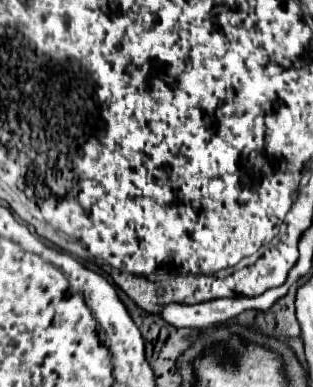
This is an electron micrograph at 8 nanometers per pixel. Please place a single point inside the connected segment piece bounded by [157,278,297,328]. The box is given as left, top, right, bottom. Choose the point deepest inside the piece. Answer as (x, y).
(213, 312)

